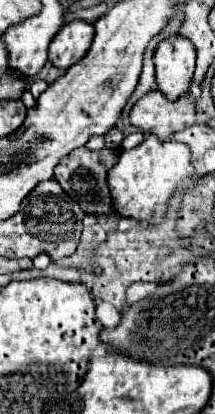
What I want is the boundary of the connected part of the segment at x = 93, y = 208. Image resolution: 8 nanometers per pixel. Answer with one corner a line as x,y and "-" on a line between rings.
86,146
76,148
76,152
70,152
68,156
64,156
64,160
60,160
60,164
54,168
54,178
64,188
64,192
72,200
76,200
80,204
80,208
84,208
86,214
106,214
112,208
106,174
116,162
118,162
118,152
114,152
114,150
102,148
102,150
92,152

